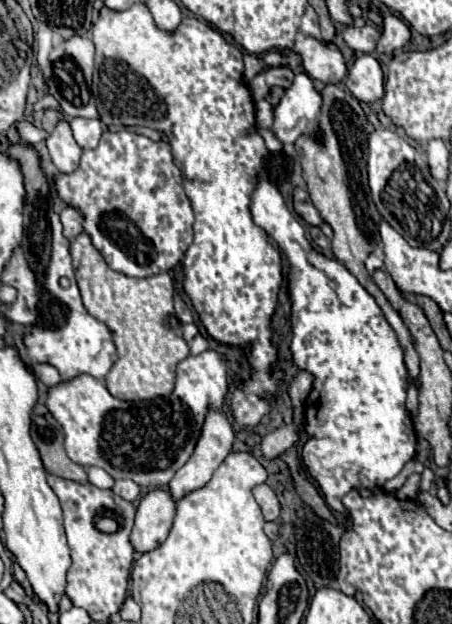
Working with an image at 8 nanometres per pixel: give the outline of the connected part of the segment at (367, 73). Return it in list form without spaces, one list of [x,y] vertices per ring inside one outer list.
[[[359,55],[349,69],[345,85],[363,103],[379,101],[385,95],[385,75],[373,55]]]

